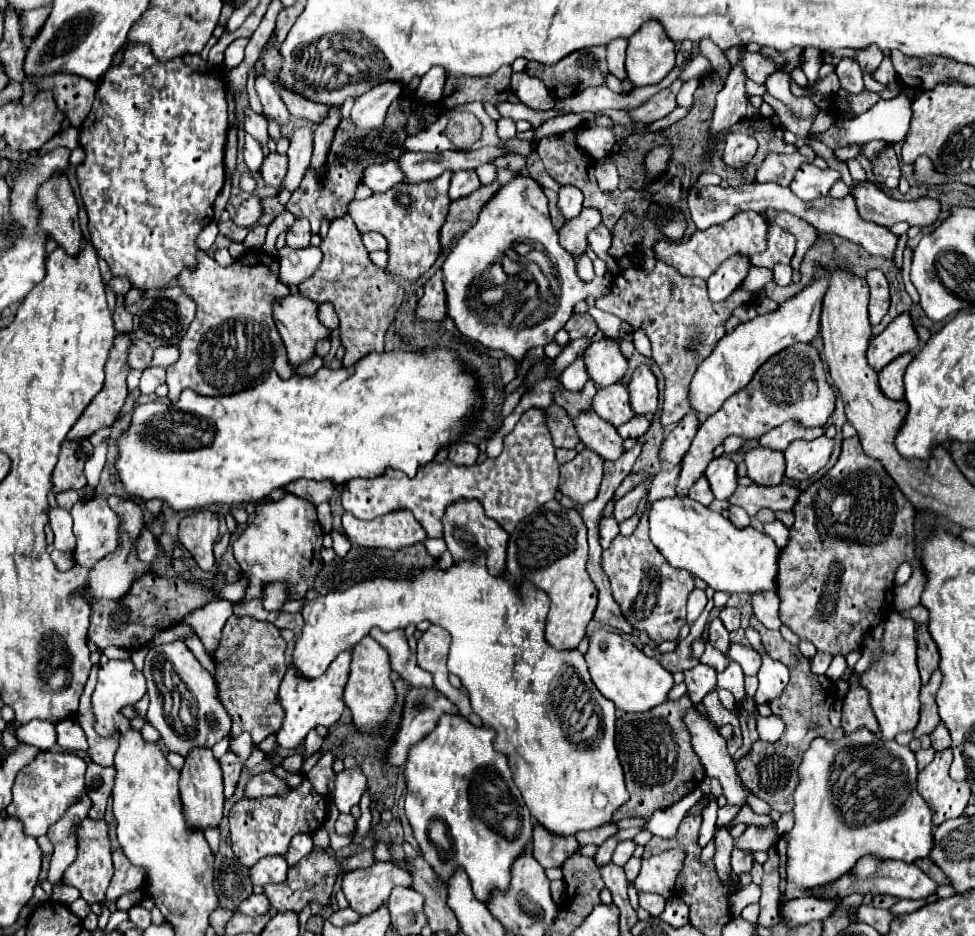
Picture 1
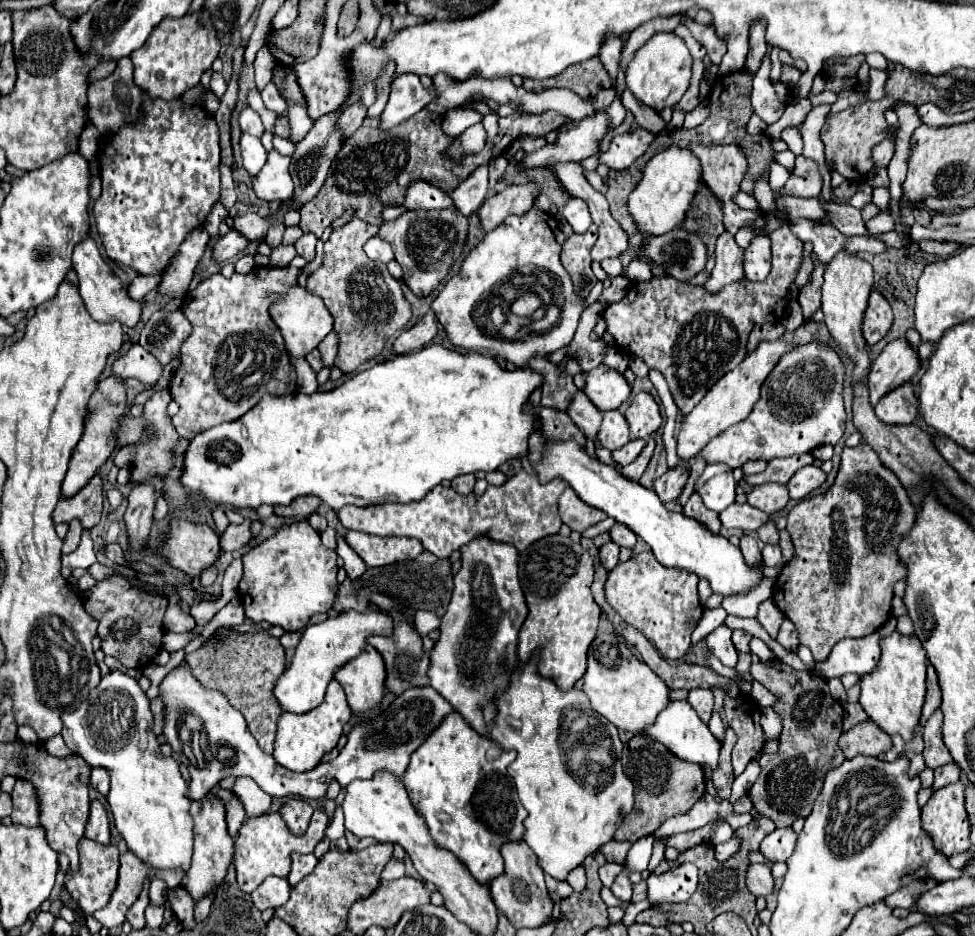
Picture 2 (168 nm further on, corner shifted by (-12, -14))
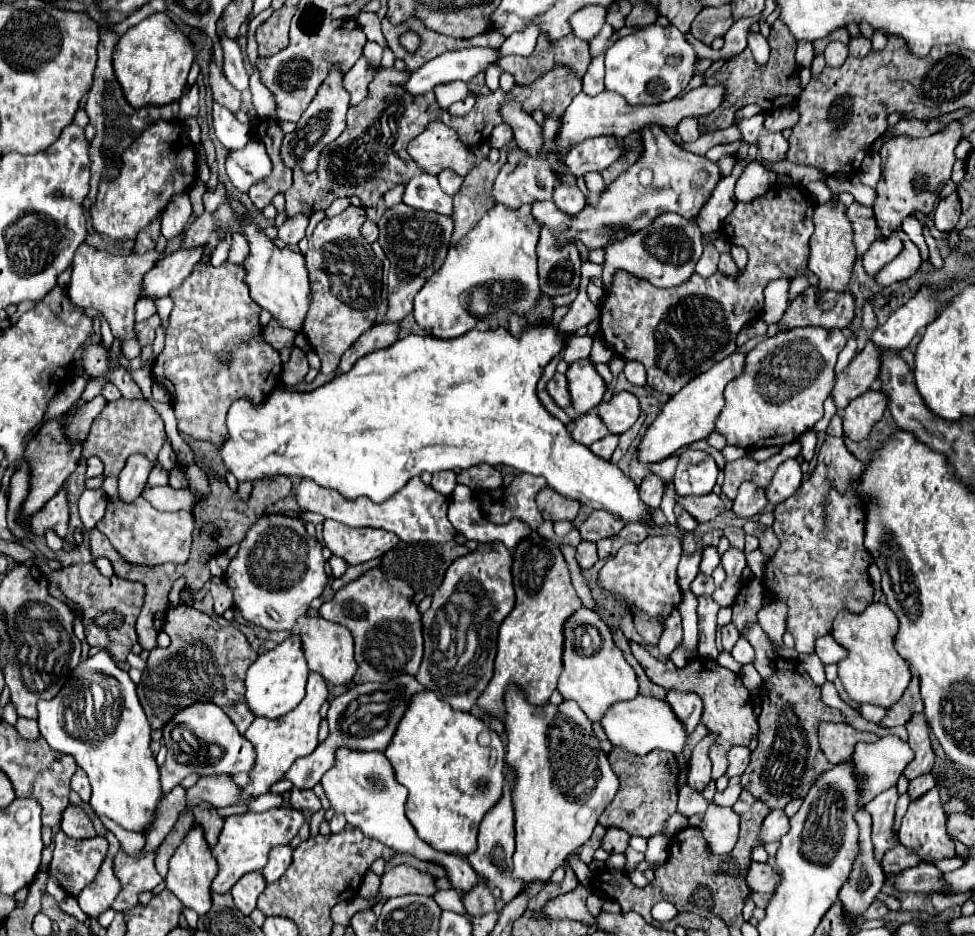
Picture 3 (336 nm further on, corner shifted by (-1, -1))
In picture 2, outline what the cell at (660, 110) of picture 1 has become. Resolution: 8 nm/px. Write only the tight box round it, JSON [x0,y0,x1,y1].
[599,126,657,170]

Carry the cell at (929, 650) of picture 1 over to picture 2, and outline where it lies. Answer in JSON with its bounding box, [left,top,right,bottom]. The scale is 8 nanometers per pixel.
[921,664,941,724]

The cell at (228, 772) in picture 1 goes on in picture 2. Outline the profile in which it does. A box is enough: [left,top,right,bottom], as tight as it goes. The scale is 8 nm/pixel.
[217,790,245,836]

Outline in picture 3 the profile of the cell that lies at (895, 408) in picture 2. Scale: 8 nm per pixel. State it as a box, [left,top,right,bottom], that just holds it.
[842,391,888,441]

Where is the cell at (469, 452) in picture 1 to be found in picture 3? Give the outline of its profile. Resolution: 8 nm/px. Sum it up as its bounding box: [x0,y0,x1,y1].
[430,471,456,497]

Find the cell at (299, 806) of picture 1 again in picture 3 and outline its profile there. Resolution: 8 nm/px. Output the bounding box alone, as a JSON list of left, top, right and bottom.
[212,807,304,893]

